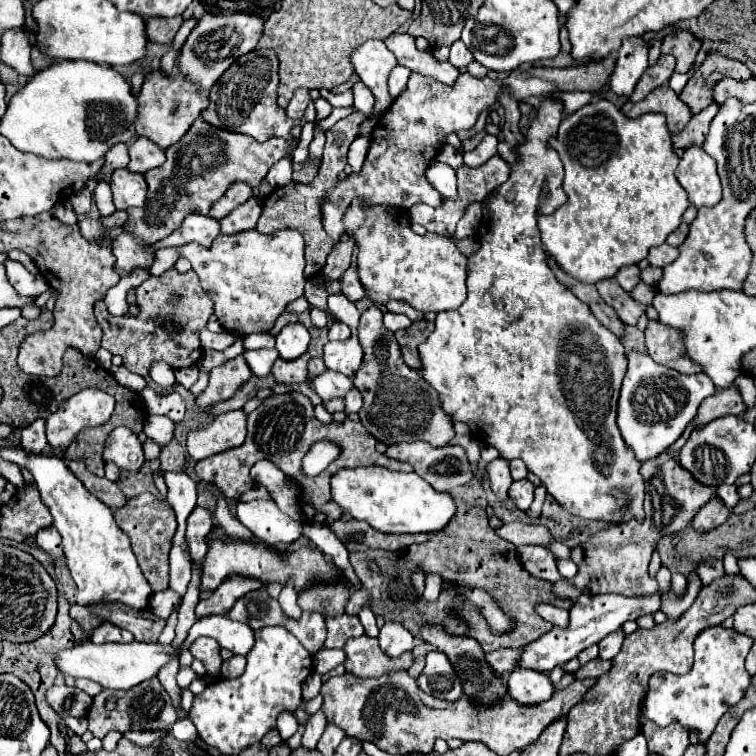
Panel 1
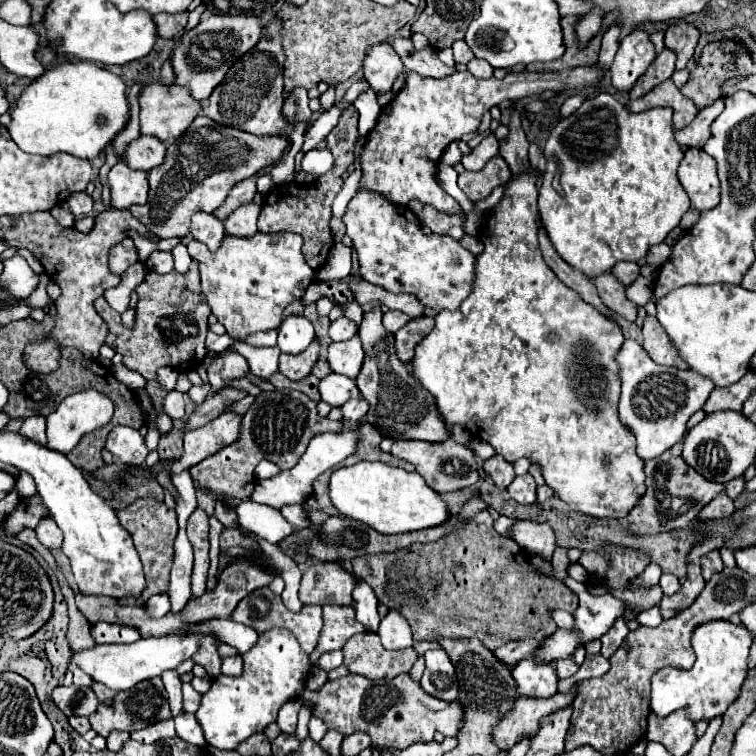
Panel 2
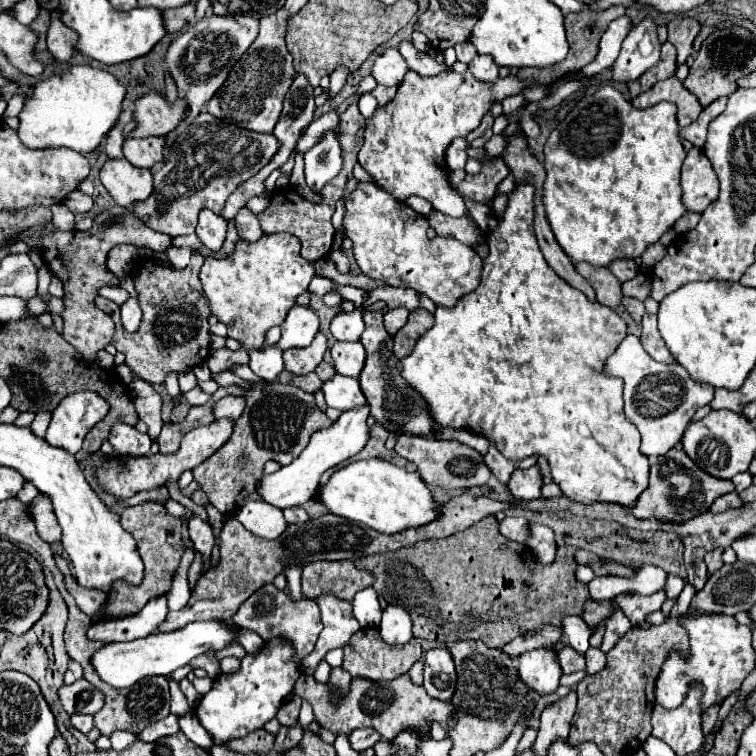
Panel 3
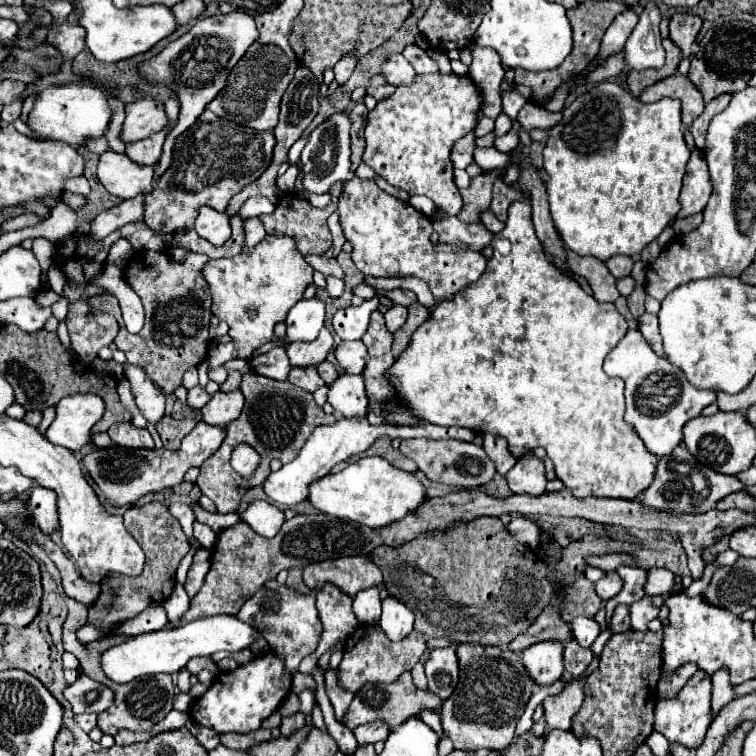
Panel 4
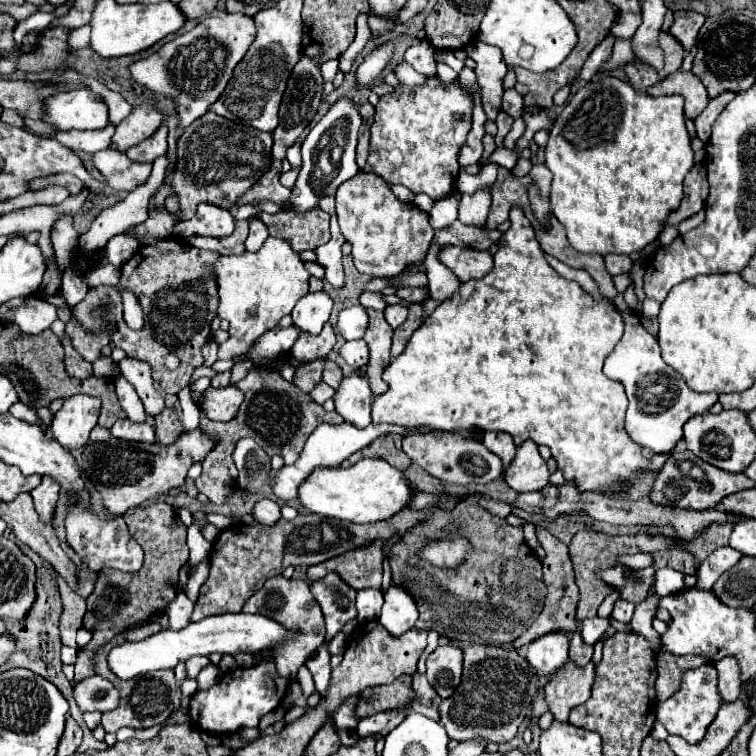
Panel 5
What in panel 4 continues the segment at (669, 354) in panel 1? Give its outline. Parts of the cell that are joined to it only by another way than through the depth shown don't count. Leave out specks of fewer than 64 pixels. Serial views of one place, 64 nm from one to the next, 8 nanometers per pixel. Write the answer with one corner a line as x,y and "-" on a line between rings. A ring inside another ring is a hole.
642,314
638,322
640,322
640,332
646,338
646,342
650,344
650,348
658,356
664,356
666,358
666,354
662,350
662,338
660,338
660,332
658,332
658,318
654,314

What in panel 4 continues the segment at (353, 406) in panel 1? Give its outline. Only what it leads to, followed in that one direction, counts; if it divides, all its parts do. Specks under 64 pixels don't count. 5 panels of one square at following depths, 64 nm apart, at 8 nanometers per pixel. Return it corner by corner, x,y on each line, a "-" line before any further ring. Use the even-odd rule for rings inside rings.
366,416
362,418
340,418
336,420
332,426
322,426
316,428
310,438
306,440
304,448
300,450
300,454
290,462
284,464
278,472
270,472
270,476
264,480
264,492
266,496
282,506
282,508
292,508
300,502
304,502
308,498
308,486
316,480
320,480
322,476
326,476
336,464
348,460
354,454
364,452
366,448
372,446
372,442
380,436
390,436
390,438
414,438
414,436
426,436
426,438
456,438
462,442
472,442
482,446
482,434
472,432
468,428
440,428
434,424
416,424
414,428
408,426
390,426
390,424
380,424
380,426
372,426
368,424

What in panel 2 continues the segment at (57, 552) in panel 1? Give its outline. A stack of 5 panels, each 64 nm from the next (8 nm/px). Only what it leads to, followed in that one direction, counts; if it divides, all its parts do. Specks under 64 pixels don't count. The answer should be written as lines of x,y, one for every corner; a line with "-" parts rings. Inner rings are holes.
46,516
40,520
36,528
36,536
48,550
56,550
62,546
62,532
60,528
56,528
56,522
52,520
52,516

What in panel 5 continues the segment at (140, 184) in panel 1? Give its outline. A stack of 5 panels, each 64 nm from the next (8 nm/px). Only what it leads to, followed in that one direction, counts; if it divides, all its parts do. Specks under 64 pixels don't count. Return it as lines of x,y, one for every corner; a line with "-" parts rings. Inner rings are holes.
102,150
94,154
94,166
104,176
104,182
118,192
132,192
140,184
144,184
150,176
152,166
128,160
128,156
120,150

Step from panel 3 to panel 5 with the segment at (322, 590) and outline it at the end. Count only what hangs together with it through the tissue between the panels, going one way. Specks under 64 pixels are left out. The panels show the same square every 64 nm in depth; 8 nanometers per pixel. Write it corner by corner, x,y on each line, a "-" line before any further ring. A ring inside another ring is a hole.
382,540
370,544
368,548
360,548
358,552
346,552
332,560
320,562
306,570
308,582
322,580
328,572
336,572
350,588
380,588
382,584

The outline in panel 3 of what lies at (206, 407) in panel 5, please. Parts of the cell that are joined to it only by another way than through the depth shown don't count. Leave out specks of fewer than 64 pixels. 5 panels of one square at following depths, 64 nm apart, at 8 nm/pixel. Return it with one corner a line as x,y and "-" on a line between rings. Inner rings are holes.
224,396
222,400
216,402
214,416
216,418
232,418
232,420
236,420
236,418
240,418
244,406
246,406
246,400
242,396
238,396
238,398
236,396

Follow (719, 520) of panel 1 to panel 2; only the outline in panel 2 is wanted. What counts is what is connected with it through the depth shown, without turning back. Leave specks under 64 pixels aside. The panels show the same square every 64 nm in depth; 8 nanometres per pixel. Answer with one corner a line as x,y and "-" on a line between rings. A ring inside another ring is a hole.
718,494
710,504
706,504
700,514
696,516
698,522
706,522
706,520
718,520
718,518
728,518
734,514
734,502
728,500
728,496

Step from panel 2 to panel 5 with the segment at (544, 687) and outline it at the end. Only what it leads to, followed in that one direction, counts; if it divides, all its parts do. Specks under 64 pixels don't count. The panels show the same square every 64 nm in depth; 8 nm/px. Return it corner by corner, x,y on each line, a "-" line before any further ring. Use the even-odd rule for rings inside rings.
554,632
552,636
542,636
526,648
526,660
536,676
550,678
568,660
570,638
564,632

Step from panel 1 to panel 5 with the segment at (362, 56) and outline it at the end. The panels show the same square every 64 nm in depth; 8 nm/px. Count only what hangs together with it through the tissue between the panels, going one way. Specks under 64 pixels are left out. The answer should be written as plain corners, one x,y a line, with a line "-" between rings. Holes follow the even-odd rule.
400,62
396,68
394,68
394,74
398,78
400,84
406,84
406,86
418,86
418,84
424,84
424,76
420,76
408,62

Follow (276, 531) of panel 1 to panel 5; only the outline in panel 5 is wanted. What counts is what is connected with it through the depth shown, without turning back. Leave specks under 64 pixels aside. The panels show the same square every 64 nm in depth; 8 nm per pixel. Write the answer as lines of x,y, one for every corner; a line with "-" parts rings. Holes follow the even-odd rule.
258,500
252,508
252,518
262,526
274,526
282,518
280,506
274,500

